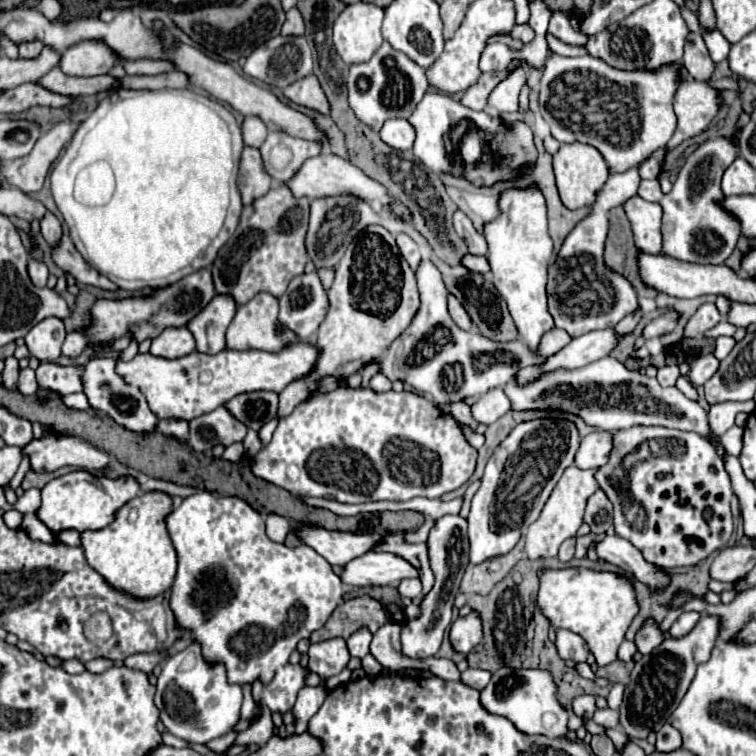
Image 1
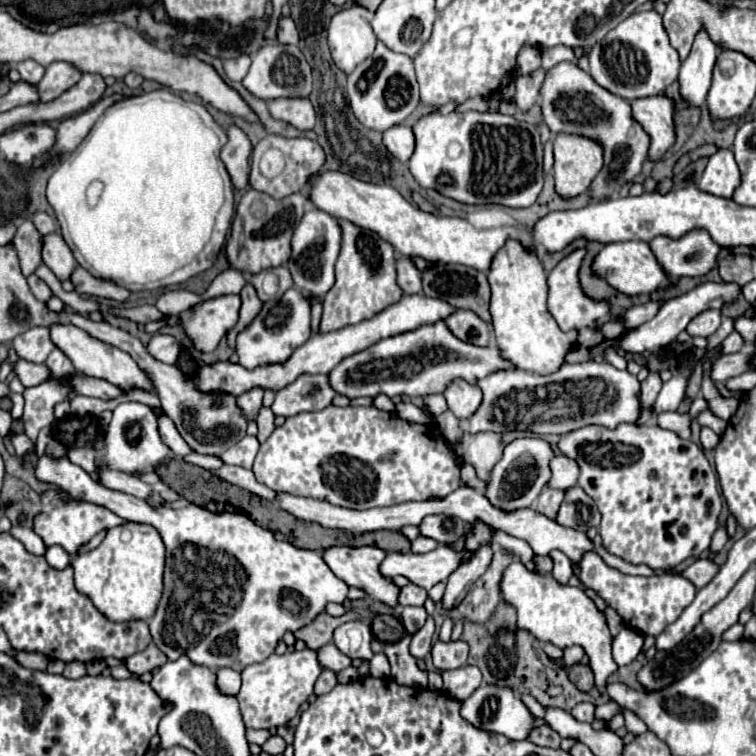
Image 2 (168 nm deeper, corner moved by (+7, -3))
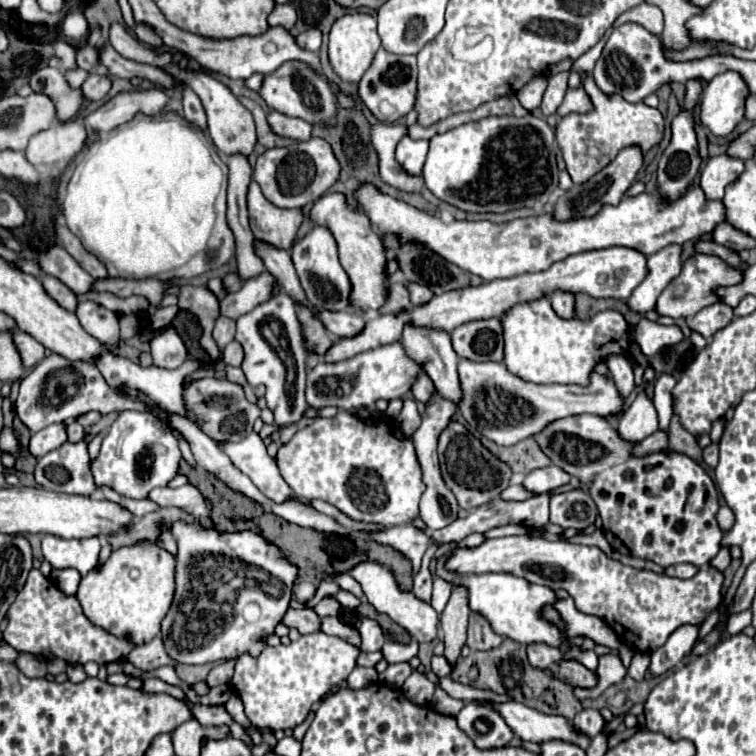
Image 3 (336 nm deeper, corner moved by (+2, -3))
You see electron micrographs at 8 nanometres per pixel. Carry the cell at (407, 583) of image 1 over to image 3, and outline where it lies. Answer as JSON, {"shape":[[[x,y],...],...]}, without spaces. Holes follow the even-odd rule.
{"shape":[[[422,567],[418,575],[414,575],[414,587],[412,587],[412,593],[430,603],[430,597],[432,597],[432,577],[430,577],[430,569],[428,567]]]}

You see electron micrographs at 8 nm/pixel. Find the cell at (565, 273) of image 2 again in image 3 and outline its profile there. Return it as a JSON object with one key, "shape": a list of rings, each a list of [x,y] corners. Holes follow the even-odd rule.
{"shape":[[[560,289],[554,291],[554,311],[562,319],[572,319],[576,315],[574,309],[574,293],[564,293]]]}

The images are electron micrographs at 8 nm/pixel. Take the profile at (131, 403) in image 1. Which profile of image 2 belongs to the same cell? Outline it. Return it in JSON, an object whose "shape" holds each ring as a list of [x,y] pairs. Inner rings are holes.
{"shape":[[[129,401],[129,403],[119,403],[113,409],[113,419],[105,435],[105,451],[103,451],[103,461],[107,469],[123,471],[129,475],[141,475],[155,471],[171,455],[173,455],[171,449],[163,443],[159,435],[157,419],[147,405]]]}

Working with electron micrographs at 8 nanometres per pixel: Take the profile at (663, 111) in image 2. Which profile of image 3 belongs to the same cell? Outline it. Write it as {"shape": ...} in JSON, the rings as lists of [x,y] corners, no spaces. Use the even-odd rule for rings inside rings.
{"shape":[[[584,75],[582,85],[592,97],[594,111],[582,115],[570,113],[568,117],[562,117],[556,127],[556,141],[574,185],[582,185],[602,171],[622,147],[636,143],[642,151],[648,151],[664,137],[664,115],[656,107],[648,107],[646,103],[628,103],[624,97],[606,97],[596,87],[592,75]]]}

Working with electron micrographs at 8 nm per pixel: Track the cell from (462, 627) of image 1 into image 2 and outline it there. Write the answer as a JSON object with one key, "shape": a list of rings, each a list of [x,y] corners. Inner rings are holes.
{"shape":[[[437,641],[431,649],[431,657],[433,657],[433,665],[437,671],[445,671],[445,669],[459,669],[465,665],[467,661],[467,645],[463,641],[449,641],[449,643],[441,643]]]}

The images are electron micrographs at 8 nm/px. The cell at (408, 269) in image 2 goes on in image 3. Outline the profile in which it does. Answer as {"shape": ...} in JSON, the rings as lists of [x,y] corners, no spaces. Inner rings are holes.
{"shape":[[[410,283],[410,285],[408,285],[408,291],[410,291],[410,301],[412,301],[414,305],[420,305],[420,303],[424,303],[424,301],[428,301],[428,299],[432,297],[432,291],[426,289],[426,287],[420,285],[420,283]]]}

